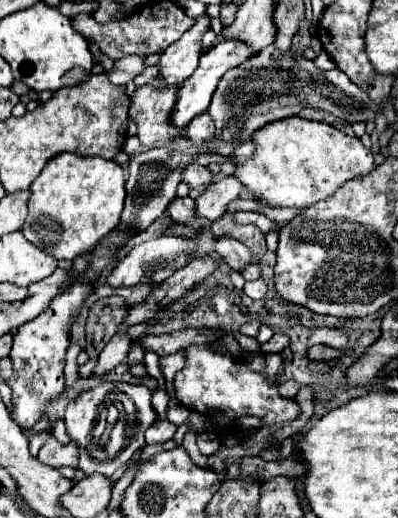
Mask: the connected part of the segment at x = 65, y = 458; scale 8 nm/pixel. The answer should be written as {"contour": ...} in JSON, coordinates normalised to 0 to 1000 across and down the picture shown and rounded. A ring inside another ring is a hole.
{"contour":[[[133,842],[118,846],[118,853],[103,861],[98,869],[103,880],[93,880],[108,896],[148,903],[148,900],[193,900],[193,880],[198,869],[193,861],[178,853],[168,861],[158,861],[153,853],[143,853]]]}

